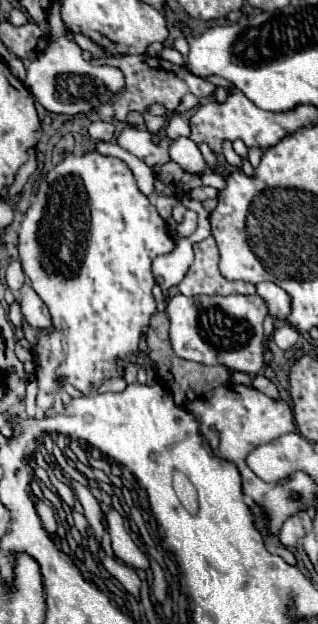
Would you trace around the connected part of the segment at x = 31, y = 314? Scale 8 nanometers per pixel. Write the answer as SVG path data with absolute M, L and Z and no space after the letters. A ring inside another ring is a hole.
M24 283L20 287L20 291L16 293L16 299L20 301L20 309L22 309L22 317L26 319L26 323L30 327L42 329L42 327L50 327L50 315L48 315L48 307L44 305L44 301L36 295L36 291L32 291L30 283Z

